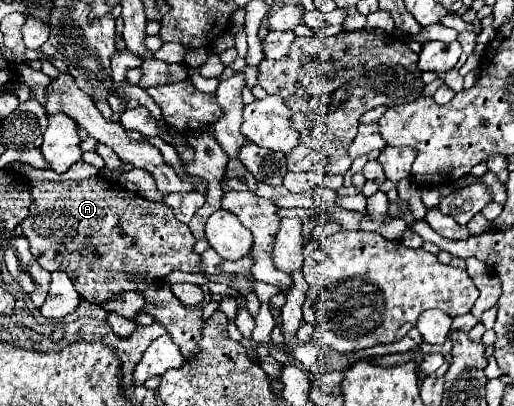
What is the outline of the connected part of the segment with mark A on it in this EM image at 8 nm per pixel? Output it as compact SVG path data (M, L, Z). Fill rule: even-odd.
M91 176L79 182L31 182L29 190L33 196L33 204L29 216L21 222L21 226L25 238L31 244L31 254L45 270L67 272L81 298L93 304L103 304L123 290L133 290L133 286L123 278L125 274L143 274L149 282L159 282L173 270L201 268L201 256L193 252L197 240L193 238L189 226L173 218L169 206L145 200L135 192L125 190L115 180Z

